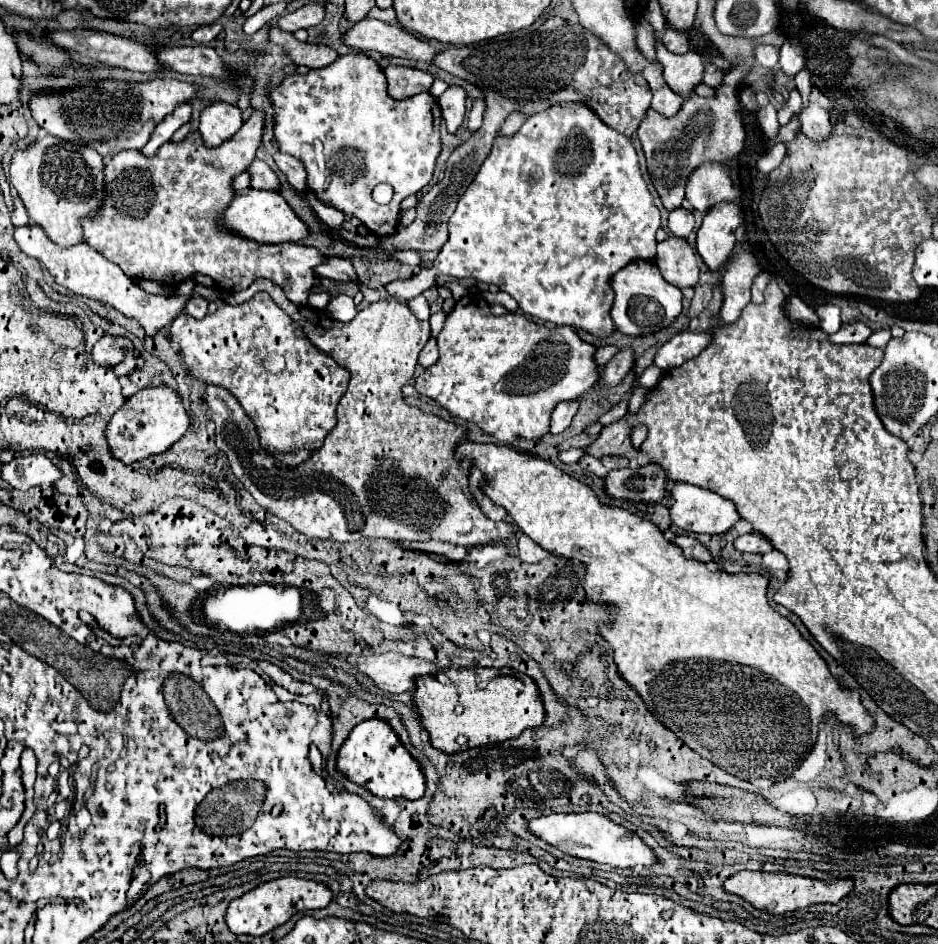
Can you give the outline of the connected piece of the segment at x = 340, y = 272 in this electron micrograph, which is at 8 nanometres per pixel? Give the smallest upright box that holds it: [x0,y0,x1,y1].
[315,258,357,282]

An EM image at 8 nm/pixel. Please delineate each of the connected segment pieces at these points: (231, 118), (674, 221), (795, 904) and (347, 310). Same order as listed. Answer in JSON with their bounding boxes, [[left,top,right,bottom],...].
[[199,102,241,146],[669,208,695,238],[725,872,853,914],[327,296,357,322]]

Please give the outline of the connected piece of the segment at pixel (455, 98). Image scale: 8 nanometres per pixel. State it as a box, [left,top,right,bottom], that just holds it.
[439,86,467,134]

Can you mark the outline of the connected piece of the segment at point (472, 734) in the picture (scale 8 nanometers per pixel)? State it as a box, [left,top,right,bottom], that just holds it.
[415,668,545,754]

